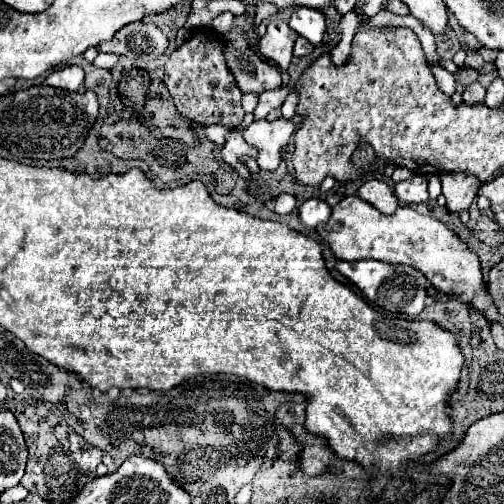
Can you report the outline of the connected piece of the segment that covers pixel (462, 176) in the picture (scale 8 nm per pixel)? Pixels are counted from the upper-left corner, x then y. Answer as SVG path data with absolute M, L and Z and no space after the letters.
M448 172L440 176L442 180L442 194L446 196L446 206L452 212L468 210L472 200L476 198L478 190L478 178L474 178L468 172Z

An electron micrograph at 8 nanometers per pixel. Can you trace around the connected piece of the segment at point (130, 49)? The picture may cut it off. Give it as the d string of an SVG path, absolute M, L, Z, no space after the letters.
M134 22L120 28L114 40L96 46L98 52L114 52L128 58L138 58L140 54L162 54L168 48L168 38L154 24Z

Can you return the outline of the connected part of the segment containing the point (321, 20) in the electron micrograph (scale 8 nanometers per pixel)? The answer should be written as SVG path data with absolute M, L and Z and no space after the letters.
M292 8L288 24L312 44L320 44L322 34L326 32L326 18L316 8Z

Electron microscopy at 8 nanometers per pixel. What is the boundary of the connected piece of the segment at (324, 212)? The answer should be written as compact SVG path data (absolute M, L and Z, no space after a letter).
M308 198L298 208L298 218L304 224L304 228L318 228L330 218L330 206L322 198Z

